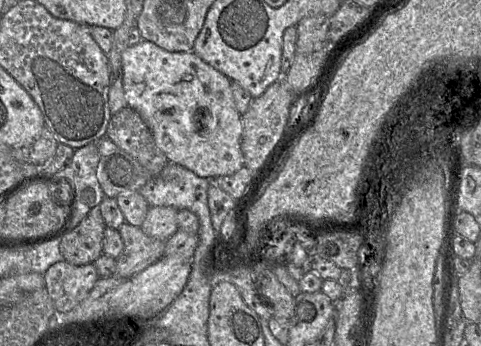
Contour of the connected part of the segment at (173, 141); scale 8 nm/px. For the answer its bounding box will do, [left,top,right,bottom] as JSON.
[122,40,244,179]

